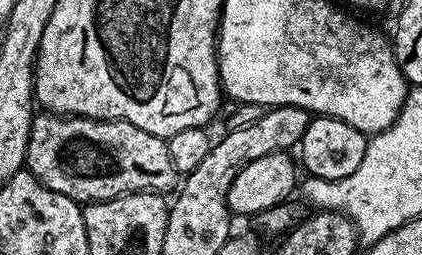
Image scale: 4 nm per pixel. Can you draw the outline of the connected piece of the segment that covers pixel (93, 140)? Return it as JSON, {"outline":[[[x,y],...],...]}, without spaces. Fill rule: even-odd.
{"outline":[[[46,111],[40,114],[40,117],[38,114],[31,119],[25,169],[45,187],[80,203],[111,201],[126,193],[176,188],[181,175],[173,167],[173,159],[164,138],[149,135],[149,131],[141,131],[141,127],[133,127],[133,123],[128,121],[94,121],[88,117],[69,117]]]}

